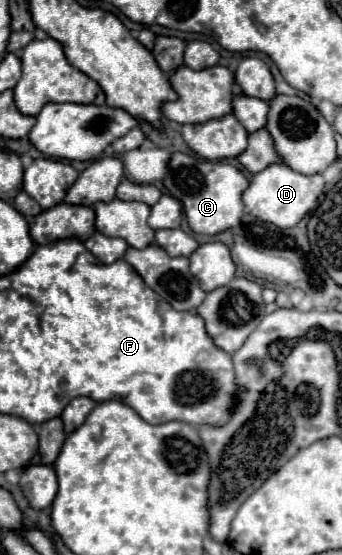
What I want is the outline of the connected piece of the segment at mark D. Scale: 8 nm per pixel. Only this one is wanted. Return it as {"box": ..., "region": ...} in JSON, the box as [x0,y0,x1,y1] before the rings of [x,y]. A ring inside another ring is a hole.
{"box":[242,163,324,229],"region":[[[272,163],[264,171],[252,175],[250,185],[242,193],[244,215],[252,215],[264,223],[278,225],[280,229],[294,227],[310,209],[318,205],[320,195],[324,193],[324,177],[318,175],[302,175],[286,167],[284,163]]]}

